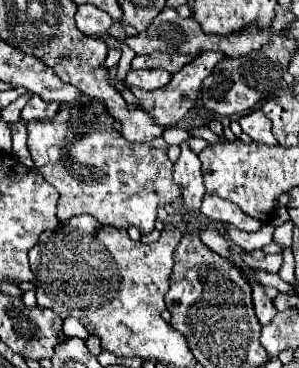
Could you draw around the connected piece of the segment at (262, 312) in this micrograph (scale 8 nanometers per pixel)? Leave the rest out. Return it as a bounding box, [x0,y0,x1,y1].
[251,282,277,326]

